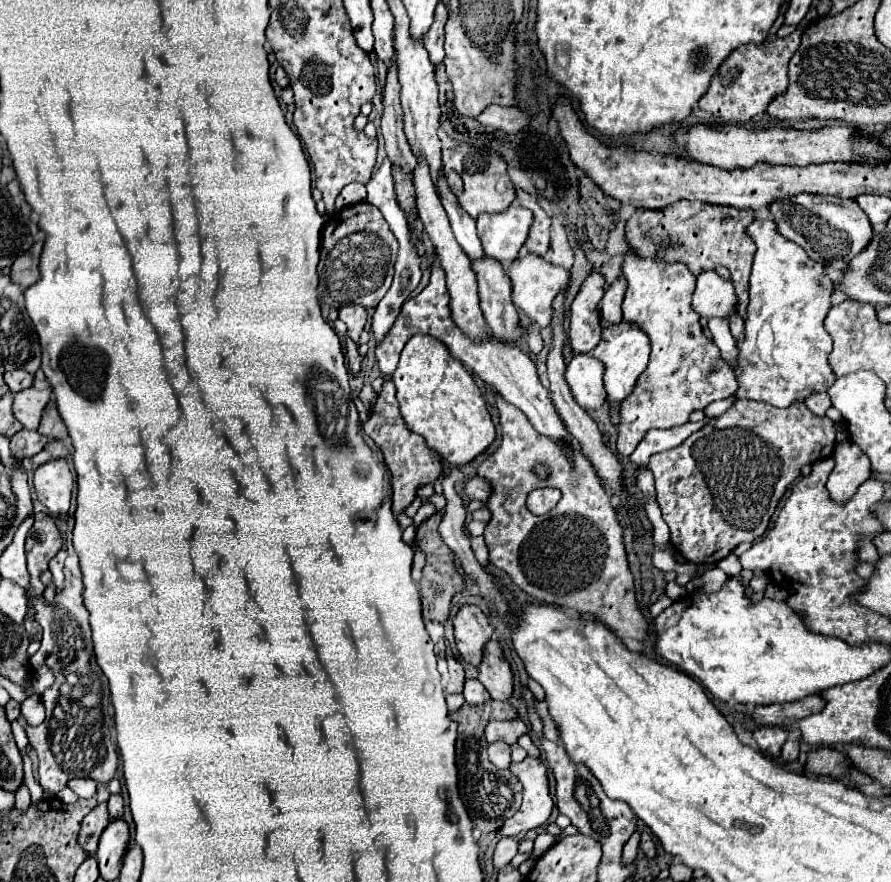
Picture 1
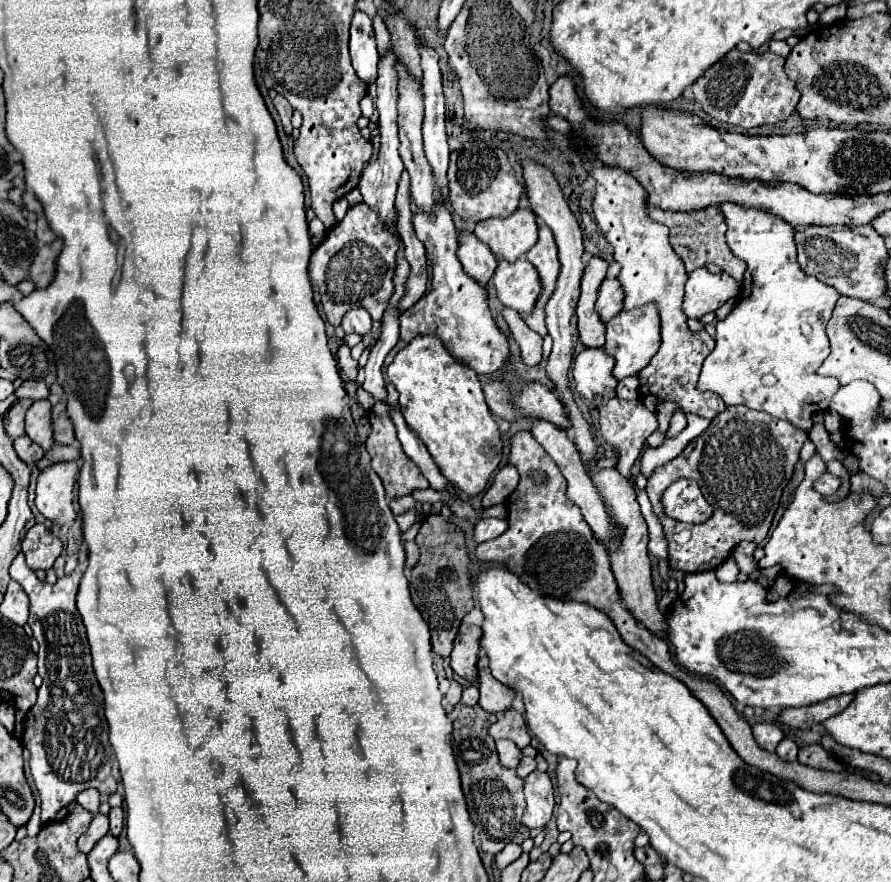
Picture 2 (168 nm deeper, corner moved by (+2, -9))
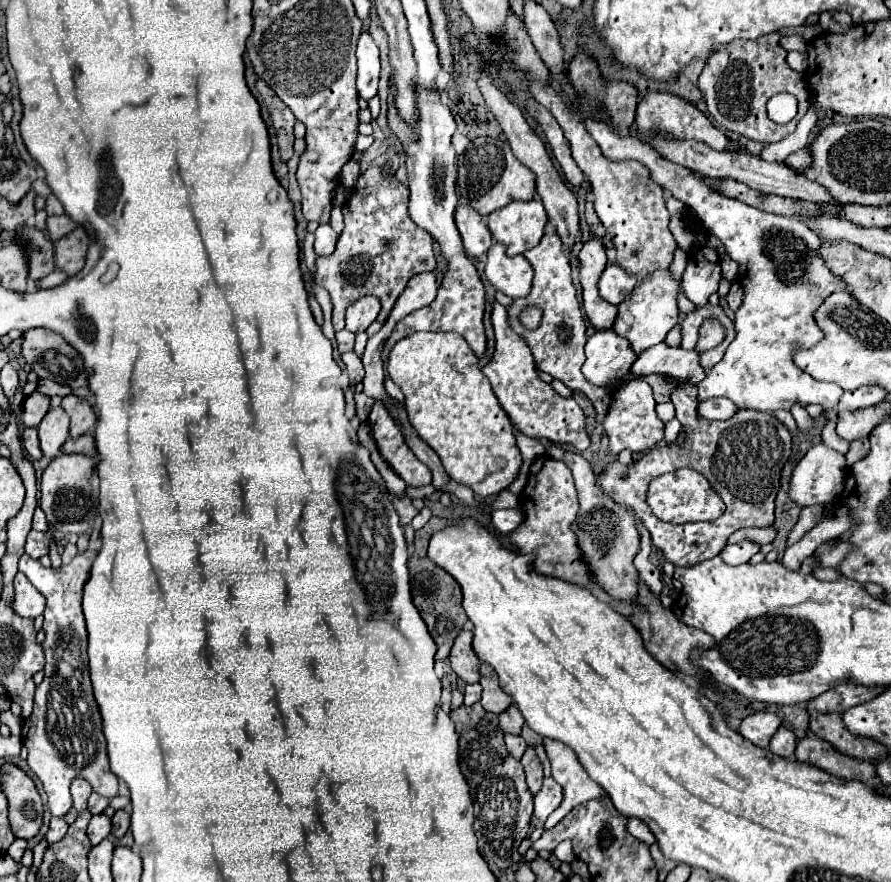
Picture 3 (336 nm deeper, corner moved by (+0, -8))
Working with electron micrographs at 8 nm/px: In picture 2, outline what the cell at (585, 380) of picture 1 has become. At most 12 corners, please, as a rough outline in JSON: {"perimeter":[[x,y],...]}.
{"perimeter":[[604,349],[574,359],[576,391],[600,409],[614,397],[614,361]]}

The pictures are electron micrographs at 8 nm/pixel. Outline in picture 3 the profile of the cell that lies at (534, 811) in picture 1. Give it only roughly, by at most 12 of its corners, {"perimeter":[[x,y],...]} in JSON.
{"perimeter":[[554,778],[534,798],[534,816],[544,822],[560,806]]}

